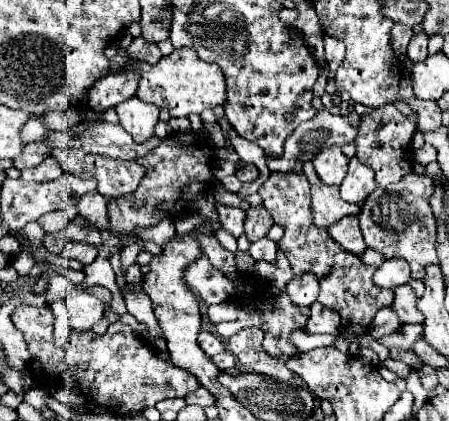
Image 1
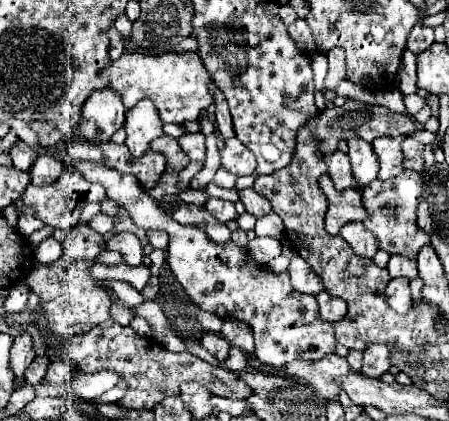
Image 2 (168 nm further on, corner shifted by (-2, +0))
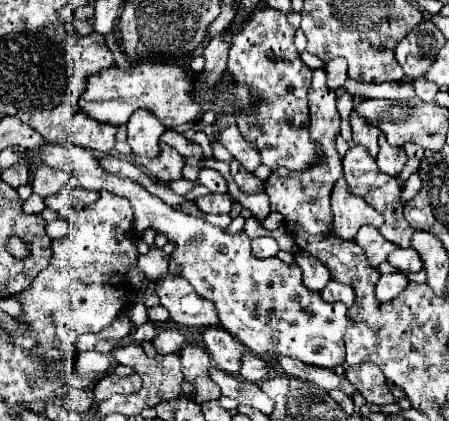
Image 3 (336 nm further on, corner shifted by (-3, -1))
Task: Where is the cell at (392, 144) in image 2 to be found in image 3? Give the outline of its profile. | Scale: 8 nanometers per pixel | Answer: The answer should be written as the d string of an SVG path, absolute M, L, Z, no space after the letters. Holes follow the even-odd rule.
M379 137L379 155L377 155L377 165L383 173L387 175L399 175L403 171L403 165L407 161L407 155L401 153L403 149L391 147L385 137Z

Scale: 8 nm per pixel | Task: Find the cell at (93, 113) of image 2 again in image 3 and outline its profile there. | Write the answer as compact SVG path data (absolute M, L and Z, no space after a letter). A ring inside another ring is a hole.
M79 111L71 119L71 125L67 127L67 135L75 145L93 149L99 153L107 153L115 147L115 133L117 133L117 127L99 123L97 119L87 119L83 111Z

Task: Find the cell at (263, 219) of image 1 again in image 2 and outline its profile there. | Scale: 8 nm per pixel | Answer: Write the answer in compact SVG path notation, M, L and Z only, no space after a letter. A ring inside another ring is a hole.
M254 188L238 190L238 194L240 194L240 200L242 200L244 206L246 206L246 212L254 214L256 218L262 218L262 216L266 216L266 214L272 212L270 202L268 202L264 196L260 196Z

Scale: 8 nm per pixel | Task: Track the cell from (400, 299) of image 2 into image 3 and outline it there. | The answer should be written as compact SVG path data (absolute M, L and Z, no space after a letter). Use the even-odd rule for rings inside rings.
M399 271L395 273L389 273L389 275L381 275L381 279L377 281L377 289L375 289L375 295L379 297L379 301L391 301L395 299L405 287L409 285L407 277Z

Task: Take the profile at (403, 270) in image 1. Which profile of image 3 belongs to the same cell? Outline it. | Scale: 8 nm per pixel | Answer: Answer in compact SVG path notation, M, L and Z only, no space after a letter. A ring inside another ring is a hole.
M407 247L407 249L395 249L387 261L397 269L397 271L403 271L405 275L409 273L417 273L423 269L423 263L421 263L421 257L417 255L415 249Z

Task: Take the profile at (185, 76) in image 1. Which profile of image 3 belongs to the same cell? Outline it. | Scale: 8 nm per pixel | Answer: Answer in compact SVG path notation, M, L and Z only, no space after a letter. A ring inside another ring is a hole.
M135 63L131 69L109 67L101 69L99 73L87 79L87 89L81 95L81 109L103 123L111 125L125 125L135 109L147 109L167 127L185 125L201 115L201 103L193 99L195 77L181 65L173 63Z

